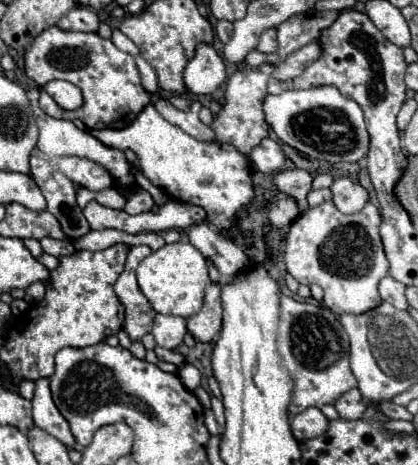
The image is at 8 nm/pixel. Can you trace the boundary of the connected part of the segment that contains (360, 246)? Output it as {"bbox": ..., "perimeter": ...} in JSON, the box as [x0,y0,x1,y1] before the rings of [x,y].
{"bbox":[285,201,389,313],"perimeter":[[[333,201],[311,207],[289,227],[285,247],[287,271],[303,285],[321,285],[325,291],[323,303],[333,313],[365,313],[381,303],[377,285],[389,269],[379,237],[379,225],[379,209],[371,203],[355,215],[341,213]]]}

